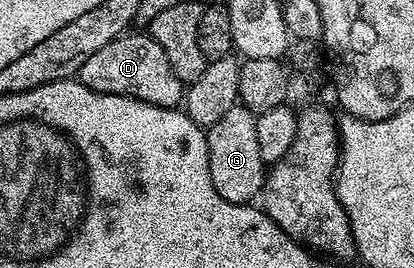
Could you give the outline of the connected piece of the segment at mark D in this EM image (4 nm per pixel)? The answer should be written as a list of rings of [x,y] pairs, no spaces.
[[[126,32],[120,38],[111,40],[111,44],[99,48],[99,52],[94,52],[84,62],[79,81],[95,92],[138,98],[156,106],[180,107],[183,102],[183,83],[179,76],[175,76],[163,48],[159,48],[159,44],[148,33],[133,33]]]

